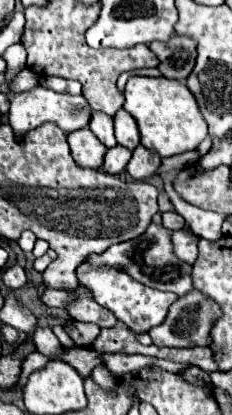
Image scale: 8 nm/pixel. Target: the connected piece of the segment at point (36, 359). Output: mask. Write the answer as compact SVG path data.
M40 352L28 354L28 356L24 358L24 362L22 362L22 372L20 372L18 386L24 386L26 380L28 380L28 376L30 376L30 372L34 372L34 370L38 370L38 368L44 368L48 360L50 360L50 358L44 356L44 354L40 354Z

